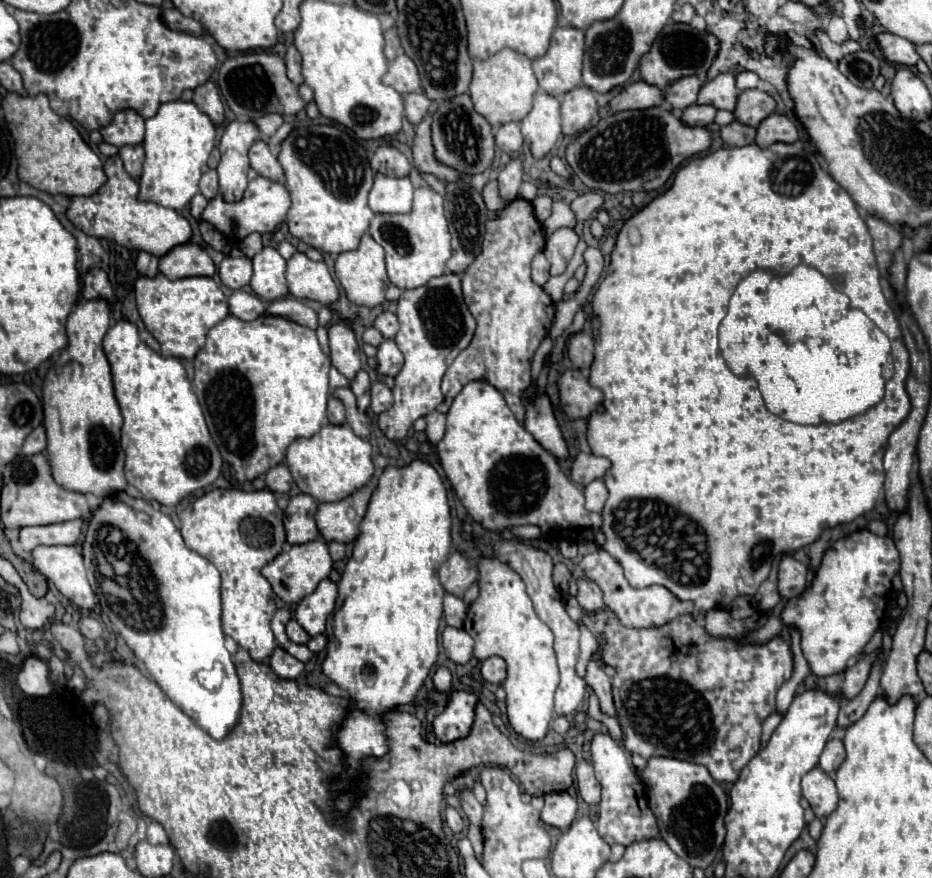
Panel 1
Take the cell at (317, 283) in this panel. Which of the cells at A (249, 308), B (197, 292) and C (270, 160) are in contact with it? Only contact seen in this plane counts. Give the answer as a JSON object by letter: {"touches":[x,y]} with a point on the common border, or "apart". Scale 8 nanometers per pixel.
{"A":"apart","B":"apart","C":"apart"}

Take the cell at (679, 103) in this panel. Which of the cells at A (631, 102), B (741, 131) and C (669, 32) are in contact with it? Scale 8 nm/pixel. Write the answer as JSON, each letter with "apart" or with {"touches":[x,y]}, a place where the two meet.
{"A":{"touches":[664,97]},"B":"apart","C":{"touches":[684,77]}}

